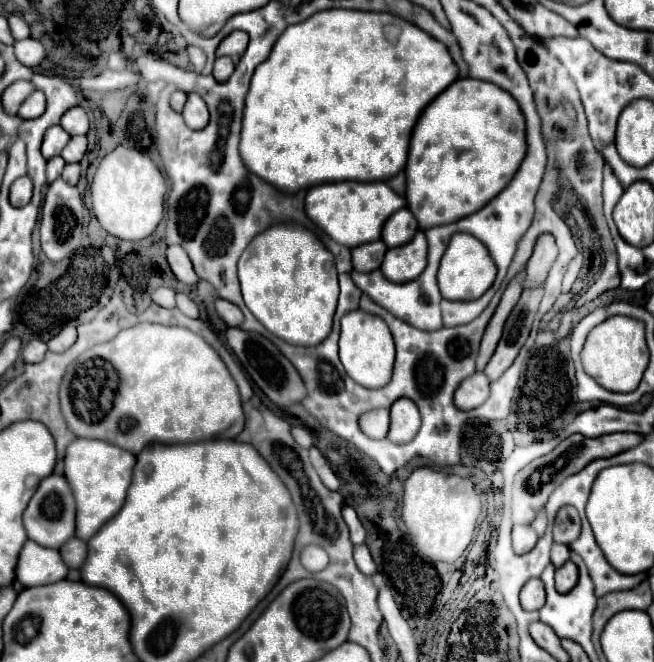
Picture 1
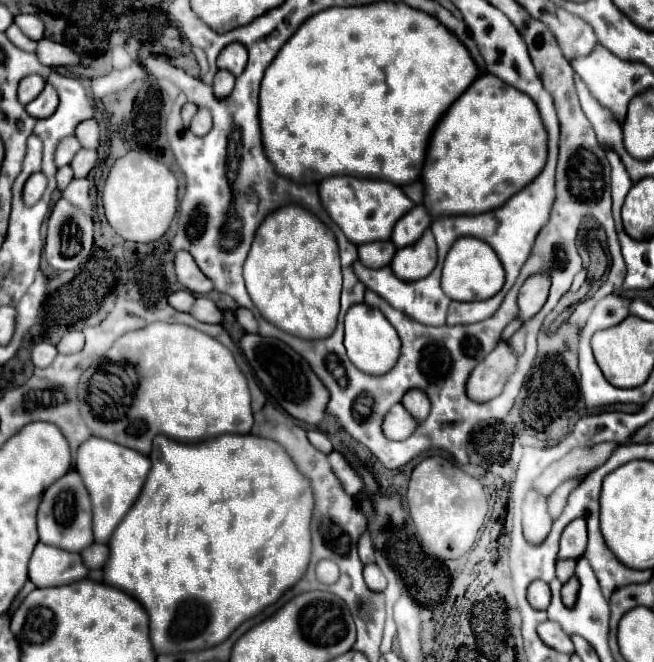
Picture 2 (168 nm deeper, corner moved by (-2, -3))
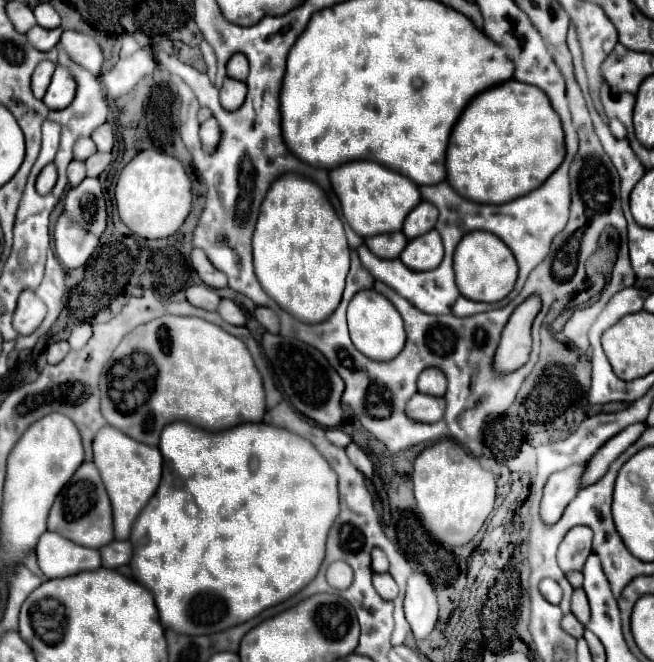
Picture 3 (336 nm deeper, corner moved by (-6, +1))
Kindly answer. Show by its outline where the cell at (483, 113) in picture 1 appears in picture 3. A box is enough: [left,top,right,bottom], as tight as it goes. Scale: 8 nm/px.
[446,79,566,205]

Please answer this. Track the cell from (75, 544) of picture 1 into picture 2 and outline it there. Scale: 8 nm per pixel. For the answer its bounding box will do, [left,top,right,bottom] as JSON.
[80,543,108,569]

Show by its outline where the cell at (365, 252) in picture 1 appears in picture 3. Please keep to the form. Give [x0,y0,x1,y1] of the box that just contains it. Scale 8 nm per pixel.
[366,231,408,259]

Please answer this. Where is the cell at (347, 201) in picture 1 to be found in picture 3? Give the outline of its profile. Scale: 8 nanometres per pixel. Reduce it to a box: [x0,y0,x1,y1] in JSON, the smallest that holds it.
[330,161,422,237]

